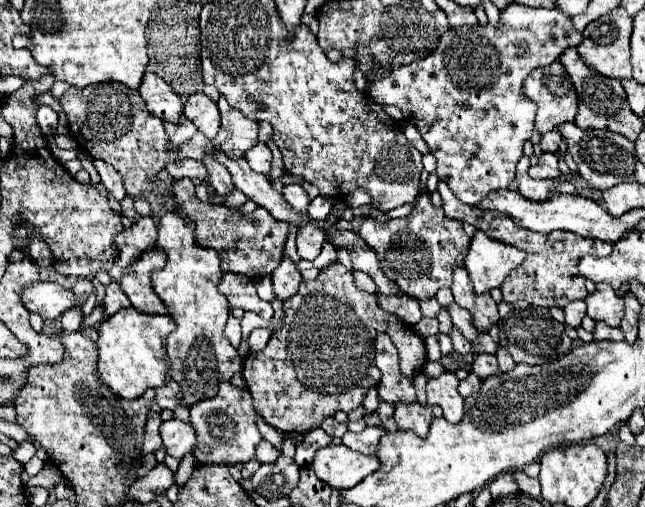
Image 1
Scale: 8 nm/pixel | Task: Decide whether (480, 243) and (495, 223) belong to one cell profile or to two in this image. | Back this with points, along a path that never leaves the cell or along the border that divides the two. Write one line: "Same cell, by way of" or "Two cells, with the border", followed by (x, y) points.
Two cells, with the border (477, 230), (485, 232), (493, 240), (510, 244), (515, 248), (524, 250), (526, 253), (526, 258), (521, 266), (512, 271), (512, 274), (500, 288)

